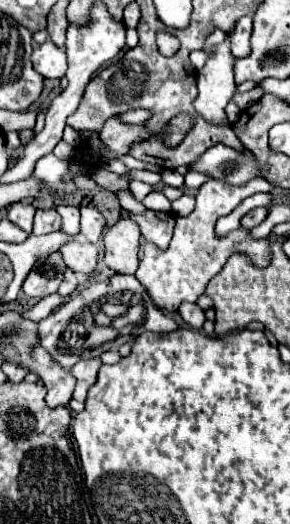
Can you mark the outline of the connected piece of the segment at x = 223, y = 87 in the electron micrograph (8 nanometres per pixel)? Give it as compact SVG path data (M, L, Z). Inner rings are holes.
M225 39L221 45L213 45L209 49L209 57L197 73L199 97L195 99L195 109L211 123L229 123L223 109L235 93L233 65L235 57L231 55L231 43Z

